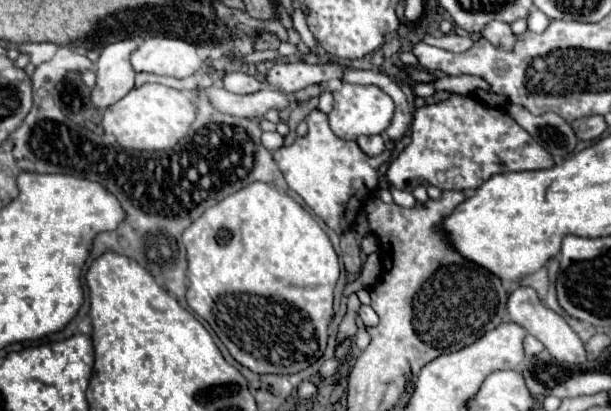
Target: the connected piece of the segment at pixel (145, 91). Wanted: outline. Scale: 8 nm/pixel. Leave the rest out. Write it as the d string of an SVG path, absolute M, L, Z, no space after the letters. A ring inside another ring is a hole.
M146 83L138 89L132 89L126 97L110 105L102 115L102 127L106 133L112 133L116 141L126 149L164 151L186 137L194 119L196 109L182 91L156 83Z

